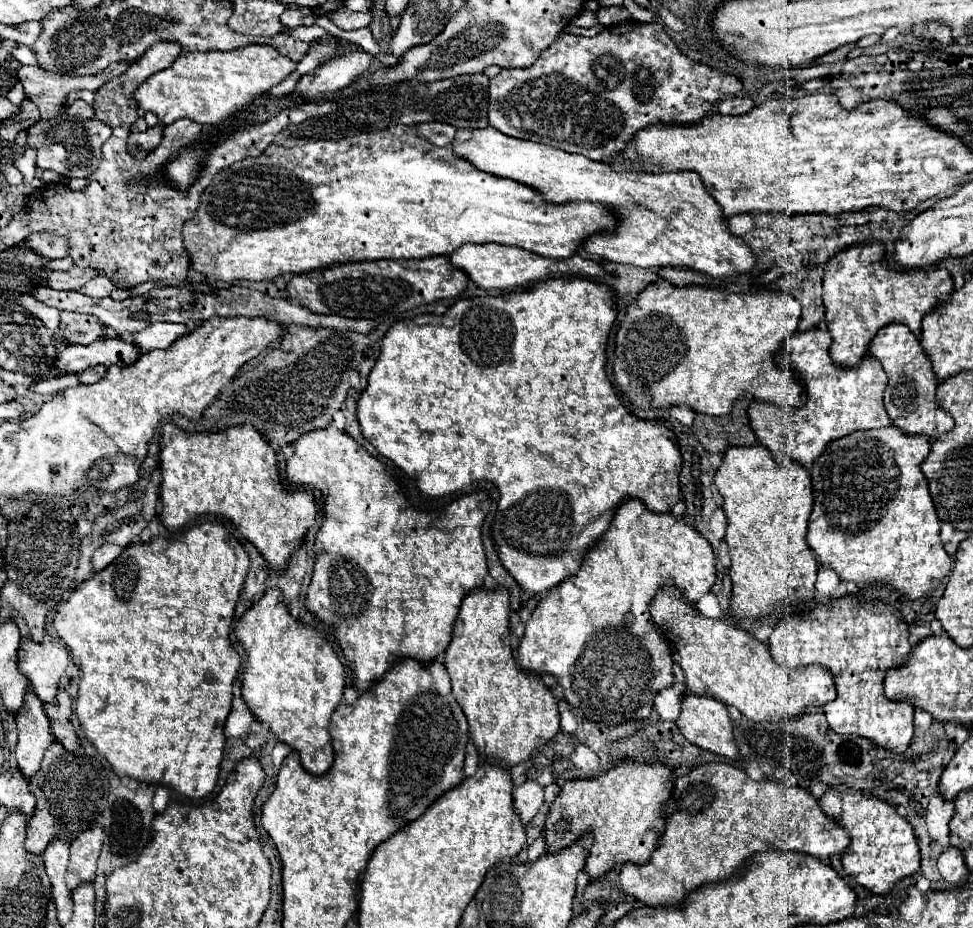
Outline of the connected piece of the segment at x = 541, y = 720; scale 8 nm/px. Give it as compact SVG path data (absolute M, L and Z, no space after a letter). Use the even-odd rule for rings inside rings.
M474 589L470 591L460 607L458 619L454 623L452 631L452 641L444 653L444 667L448 669L448 675L452 679L452 695L462 707L466 719L468 719L468 729L470 729L470 739L482 757L494 757L500 759L506 765L518 765L530 761L542 747L546 747L556 733L560 731L560 715L558 715L558 701L550 693L550 689L538 679L538 675L524 673L510 649L510 623L508 623L510 611L508 611L508 591L506 589Z

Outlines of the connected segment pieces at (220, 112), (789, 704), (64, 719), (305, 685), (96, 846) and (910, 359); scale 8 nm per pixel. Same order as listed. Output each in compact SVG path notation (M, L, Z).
M246 45L236 51L180 53L180 57L152 77L148 77L134 93L144 111L152 111L168 125L188 117L200 125L220 125L244 109L252 99L266 95L274 85L282 83L296 71L296 63L282 57L270 45Z
M662 589L654 597L650 613L660 633L674 647L676 657L680 657L678 663L684 671L684 685L692 695L714 697L736 707L744 717L756 723L778 723L784 721L784 717L792 721L810 707L822 707L836 697L836 687L828 669L820 665L784 669L772 661L768 647L756 641L748 631L742 631L728 619L700 617L694 605L684 603L678 589Z
M58 693L50 703L44 703L44 711L50 719L50 731L54 735L56 741L60 741L64 745L66 751L76 753L80 743L78 743L78 735L72 727L72 701L68 693Z
M270 589L262 595L262 599L244 613L244 617L236 623L236 639L240 641L248 661L242 675L242 699L260 723L268 723L270 731L278 737L278 741L290 745L302 761L302 767L312 775L324 775L334 761L334 751L328 735L328 723L334 709L342 701L344 693L344 665L338 655L326 641L324 633L294 621L284 603L284 595L278 589Z
M94 827L80 833L78 839L70 845L70 865L66 871L66 885L70 891L80 887L82 883L94 881L102 839L104 839L102 827Z
M892 323L882 327L878 335L872 339L868 347L868 355L874 361L880 361L888 375L888 387L884 391L884 407L896 427L900 427L908 435L922 435L928 439L942 437L950 433L950 429L954 429L954 419L950 417L950 413L936 407L934 393L938 381L932 373L932 365L920 341L910 333L906 325Z

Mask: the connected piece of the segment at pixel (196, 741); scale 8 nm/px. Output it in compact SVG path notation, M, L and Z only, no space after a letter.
M202 523L190 527L188 531L176 537L156 537L150 543L132 543L126 551L110 563L104 571L96 573L92 579L80 583L66 603L62 603L54 617L54 629L62 643L72 653L74 665L80 669L80 683L78 683L78 699L76 699L76 715L86 739L98 749L100 755L110 761L114 773L118 777L130 777L140 783L148 785L164 785L174 789L176 793L184 795L186 799L204 799L212 793L218 781L218 769L222 761L224 749L224 723L232 709L232 683L240 667L240 655L232 649L230 643L230 625L234 619L234 607L238 603L240 589L248 575L248 555L242 545L222 527L216 523Z

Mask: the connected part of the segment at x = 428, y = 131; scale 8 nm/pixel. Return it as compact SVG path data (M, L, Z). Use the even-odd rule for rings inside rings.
M422 123L422 125L416 125L418 127L418 133L420 137L428 139L430 143L442 147L442 145L450 145L456 137L456 127L452 125L446 125L446 123Z

